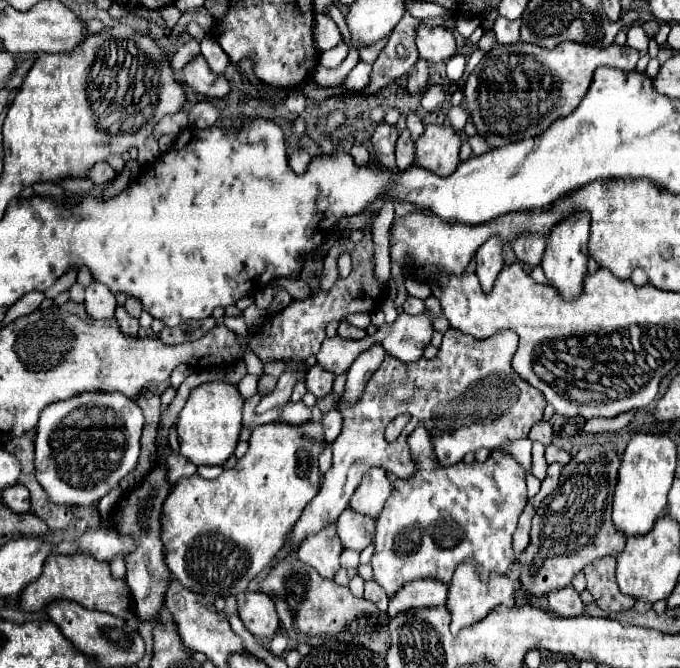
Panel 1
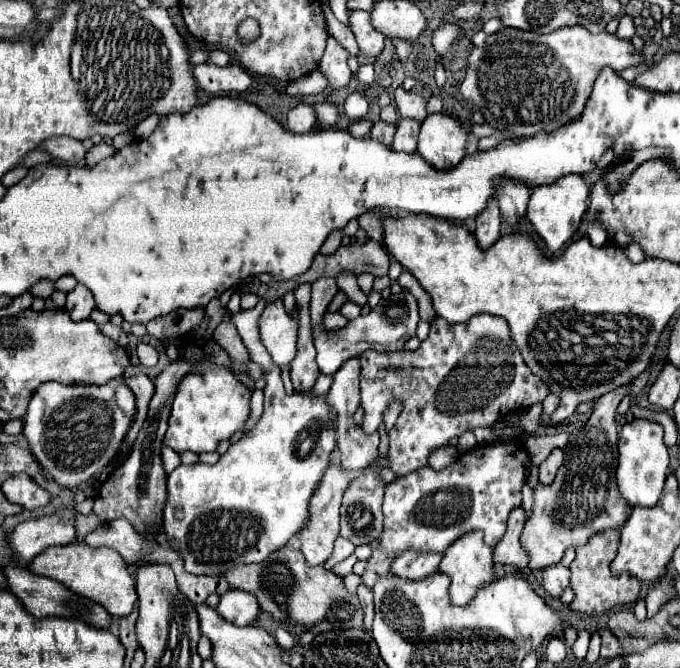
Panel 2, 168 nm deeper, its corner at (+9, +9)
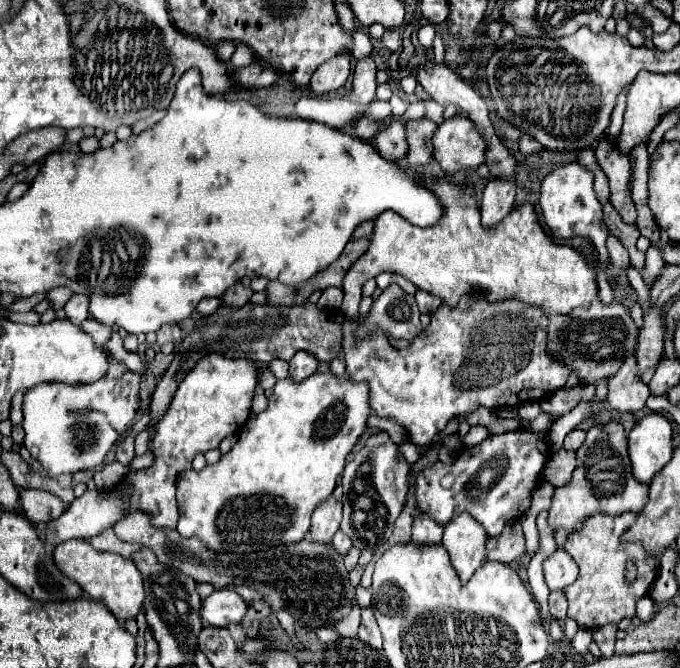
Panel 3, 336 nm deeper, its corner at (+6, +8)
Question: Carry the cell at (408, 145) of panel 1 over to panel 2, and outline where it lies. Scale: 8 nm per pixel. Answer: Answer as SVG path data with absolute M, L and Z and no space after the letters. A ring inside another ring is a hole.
M402 118L398 122L398 130L396 130L392 148L398 150L398 152L414 154L416 152L416 142L418 142L418 130L420 130L420 122L418 120Z

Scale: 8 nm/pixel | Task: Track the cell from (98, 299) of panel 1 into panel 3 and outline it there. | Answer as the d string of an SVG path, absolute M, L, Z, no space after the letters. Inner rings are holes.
M73 295L67 303L65 303L65 313L67 319L73 325L81 325L87 317L89 317L89 297L87 295Z

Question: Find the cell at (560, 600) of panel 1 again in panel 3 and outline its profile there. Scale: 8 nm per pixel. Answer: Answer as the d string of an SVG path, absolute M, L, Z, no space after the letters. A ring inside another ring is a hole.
M557 549L551 557L543 561L543 571L545 571L545 583L551 591L563 591L577 579L579 573L577 563L563 549Z

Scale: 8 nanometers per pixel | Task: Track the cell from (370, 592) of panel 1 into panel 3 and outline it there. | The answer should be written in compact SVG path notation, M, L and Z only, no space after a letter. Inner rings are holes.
M365 607L361 609L361 625L359 625L359 639L365 641L367 645L373 645L375 649L381 651L381 633L379 633L379 627L377 627L377 621L373 617L373 611L371 607Z

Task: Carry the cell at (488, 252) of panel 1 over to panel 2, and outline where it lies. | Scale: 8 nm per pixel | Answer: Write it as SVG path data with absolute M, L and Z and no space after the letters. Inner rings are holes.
M490 200L490 204L486 204L484 212L480 212L476 216L476 232L474 234L476 234L482 250L484 248L488 250L500 238L500 224L502 224L502 218L500 218L498 202Z

